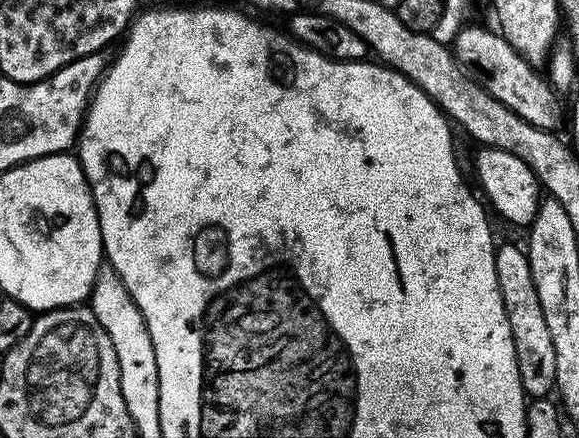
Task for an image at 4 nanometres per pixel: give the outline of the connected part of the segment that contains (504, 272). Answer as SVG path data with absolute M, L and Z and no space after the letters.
M506 243L494 252L496 281L500 285L500 297L504 301L504 313L508 313L508 325L512 325L512 341L516 345L516 365L520 369L520 385L530 399L547 398L555 390L556 349L552 345L552 332L544 318L540 296L536 293L536 281L532 281L532 265L525 250L514 243Z

